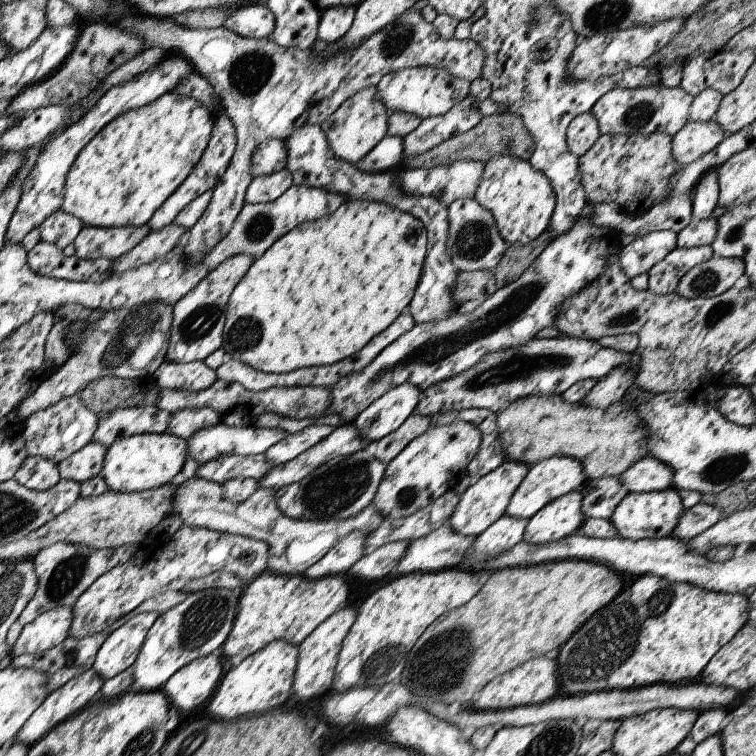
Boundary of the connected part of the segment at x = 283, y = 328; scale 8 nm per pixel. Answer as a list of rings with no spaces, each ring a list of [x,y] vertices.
[[[346,200],[332,214],[315,221],[303,222],[288,231],[288,234],[279,238],[264,254],[261,254],[260,258],[256,258],[230,295],[221,347],[228,359],[243,362],[263,373],[289,373],[306,367],[333,365],[344,360],[362,350],[374,336],[386,330],[402,311],[407,310],[421,277],[426,251],[427,232],[420,219],[380,201]]]

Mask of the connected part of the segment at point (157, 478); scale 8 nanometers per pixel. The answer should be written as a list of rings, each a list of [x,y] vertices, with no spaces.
[[[168,431],[162,434],[142,433],[116,439],[104,457],[100,473],[110,491],[119,493],[142,492],[171,483],[172,478],[182,470],[188,458],[187,442]]]

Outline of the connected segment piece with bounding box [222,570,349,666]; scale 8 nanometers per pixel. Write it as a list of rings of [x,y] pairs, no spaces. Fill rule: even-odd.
[[[268,570],[246,584],[238,601],[237,617],[222,645],[223,655],[232,658],[232,666],[275,640],[299,645],[319,624],[338,609],[348,598],[346,575],[330,575],[309,579],[304,575],[281,575]]]

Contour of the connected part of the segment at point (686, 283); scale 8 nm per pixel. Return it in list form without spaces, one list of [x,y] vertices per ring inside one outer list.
[[[713,255],[711,259],[697,264],[688,270],[688,272],[679,279],[678,286],[676,286],[674,293],[687,299],[715,297],[726,292],[744,274],[747,274],[747,272],[744,261],[741,258],[726,258]]]

